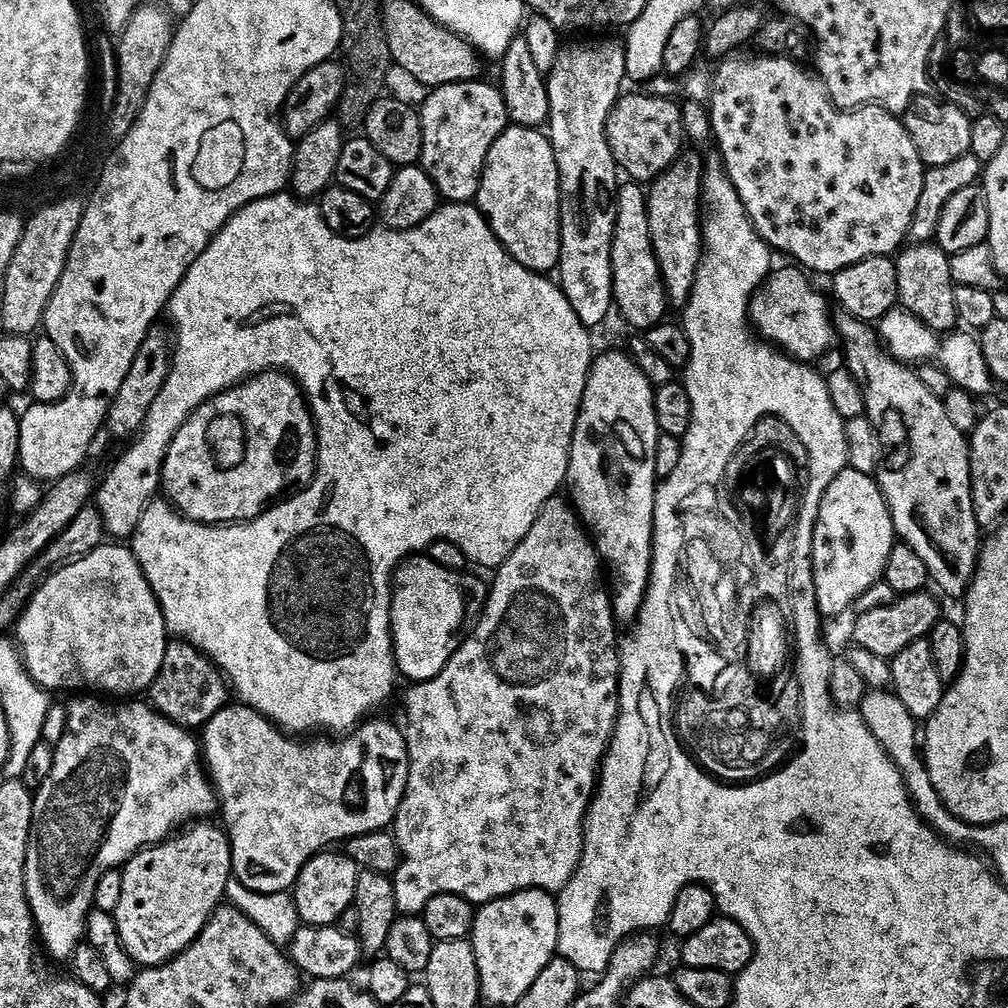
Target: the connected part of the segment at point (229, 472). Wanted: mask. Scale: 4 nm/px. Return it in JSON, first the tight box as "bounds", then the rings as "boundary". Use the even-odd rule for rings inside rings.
{"bounds":[160,371,316,524],"boundary":[[[278,371],[263,372],[260,376],[253,376],[243,384],[228,388],[217,396],[210,397],[204,405],[196,409],[191,416],[183,421],[180,429],[175,429],[172,444],[164,458],[164,466],[160,469],[160,485],[163,499],[171,504],[177,512],[186,520],[193,520],[199,524],[239,524],[246,520],[252,520],[255,516],[261,516],[273,502],[295,493],[301,486],[312,483],[312,477],[316,475],[316,426],[314,417],[309,409],[308,401],[300,387],[291,376]]]}

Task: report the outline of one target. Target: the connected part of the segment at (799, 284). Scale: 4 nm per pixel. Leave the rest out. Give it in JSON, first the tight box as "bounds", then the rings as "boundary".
{"bounds":[750,267,834,362],"boundary":[[[777,267],[756,289],[750,301],[750,324],[759,339],[801,362],[816,362],[834,344],[834,320],[828,317],[828,304],[820,292],[807,280],[799,267]]]}

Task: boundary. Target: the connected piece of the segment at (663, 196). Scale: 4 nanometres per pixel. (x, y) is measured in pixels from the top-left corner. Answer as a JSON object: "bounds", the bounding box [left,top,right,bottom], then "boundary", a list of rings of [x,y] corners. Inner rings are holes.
{"bounds":[647,150,704,310],"boundary":[[[694,150],[682,152],[679,159],[651,183],[647,195],[652,252],[659,264],[669,307],[674,310],[682,310],[688,304],[704,253],[701,214],[704,160],[696,153]]]}

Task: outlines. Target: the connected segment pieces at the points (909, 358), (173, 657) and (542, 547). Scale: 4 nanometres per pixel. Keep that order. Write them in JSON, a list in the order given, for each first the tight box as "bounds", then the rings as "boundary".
[{"bounds":[878,310,996,398],"boundary":[[[893,310],[884,315],[878,324],[878,335],[891,356],[900,363],[909,366],[920,366],[925,362],[935,361],[940,352],[938,364],[948,373],[955,387],[969,392],[975,398],[991,394],[996,388],[996,381],[983,356],[981,341],[975,335],[964,330],[956,330],[947,337],[940,348],[941,337],[932,332],[922,321],[914,318],[910,312]]]},{"bounds":[151,642,230,730],"boundary":[[[172,642],[166,650],[166,658],[162,658],[162,668],[158,670],[156,681],[151,686],[151,696],[151,707],[161,716],[182,728],[200,730],[210,718],[214,718],[214,714],[218,714],[218,710],[228,707],[230,685],[224,679],[224,673],[203,652],[190,644]]]},{"bounds":[392,495,620,914],"boundary":[[[563,495],[551,496],[544,504],[544,509],[538,514],[538,518],[530,526],[526,538],[516,547],[510,555],[505,558],[504,563],[495,569],[496,581],[488,588],[488,598],[484,601],[484,611],[480,614],[480,619],[476,621],[471,632],[464,638],[464,643],[460,649],[446,662],[442,674],[438,674],[429,680],[421,680],[413,683],[412,688],[404,696],[404,720],[408,723],[408,728],[403,729],[404,740],[408,744],[408,788],[404,792],[404,797],[400,803],[400,809],[394,821],[394,835],[396,845],[400,851],[400,864],[396,867],[392,886],[394,888],[393,897],[396,900],[396,910],[400,914],[418,914],[423,911],[425,905],[438,894],[454,894],[463,900],[468,900],[473,906],[483,906],[489,904],[491,900],[500,900],[503,896],[512,896],[515,892],[524,892],[528,888],[541,888],[543,892],[559,894],[570,882],[570,878],[575,874],[576,867],[580,865],[580,859],[584,853],[584,817],[588,815],[588,806],[592,803],[593,795],[600,778],[600,766],[604,762],[604,755],[608,753],[608,746],[612,743],[612,733],[616,730],[616,719],[620,717],[620,652],[618,651],[618,640],[616,644],[616,627],[618,621],[612,614],[612,601],[609,593],[600,589],[600,568],[602,561],[597,553],[592,537],[586,531],[581,519],[576,515],[573,505],[567,499],[563,500]]]}]

